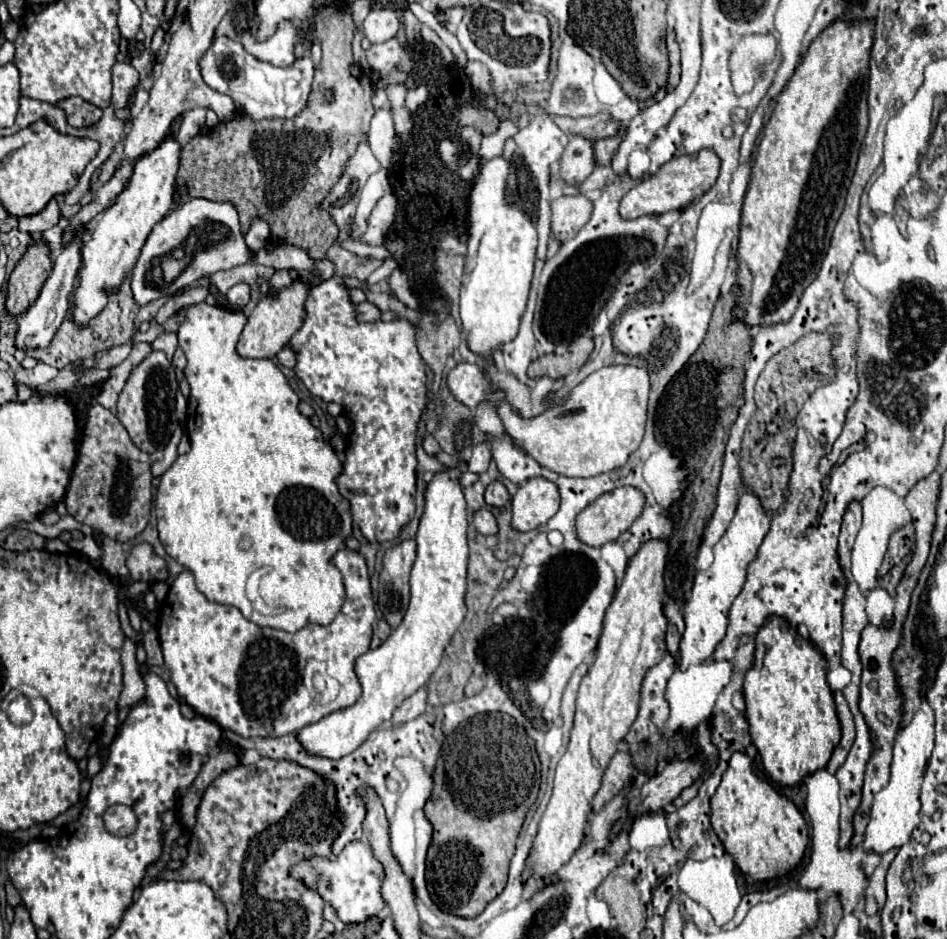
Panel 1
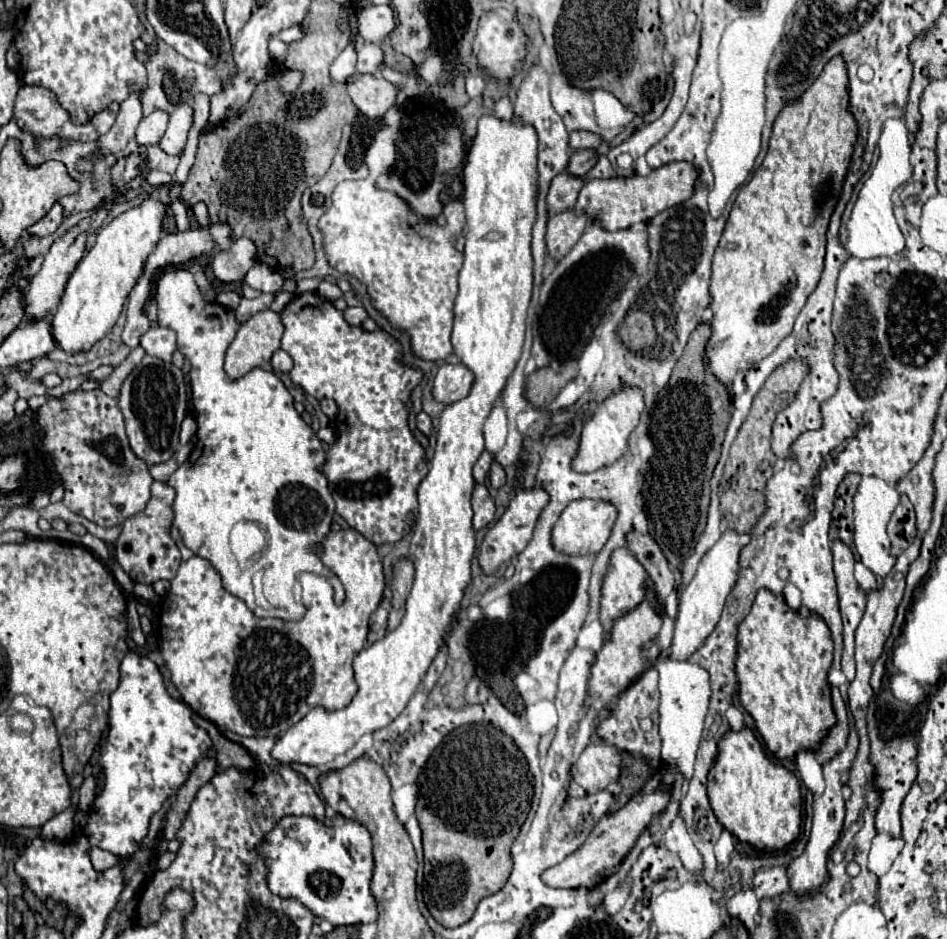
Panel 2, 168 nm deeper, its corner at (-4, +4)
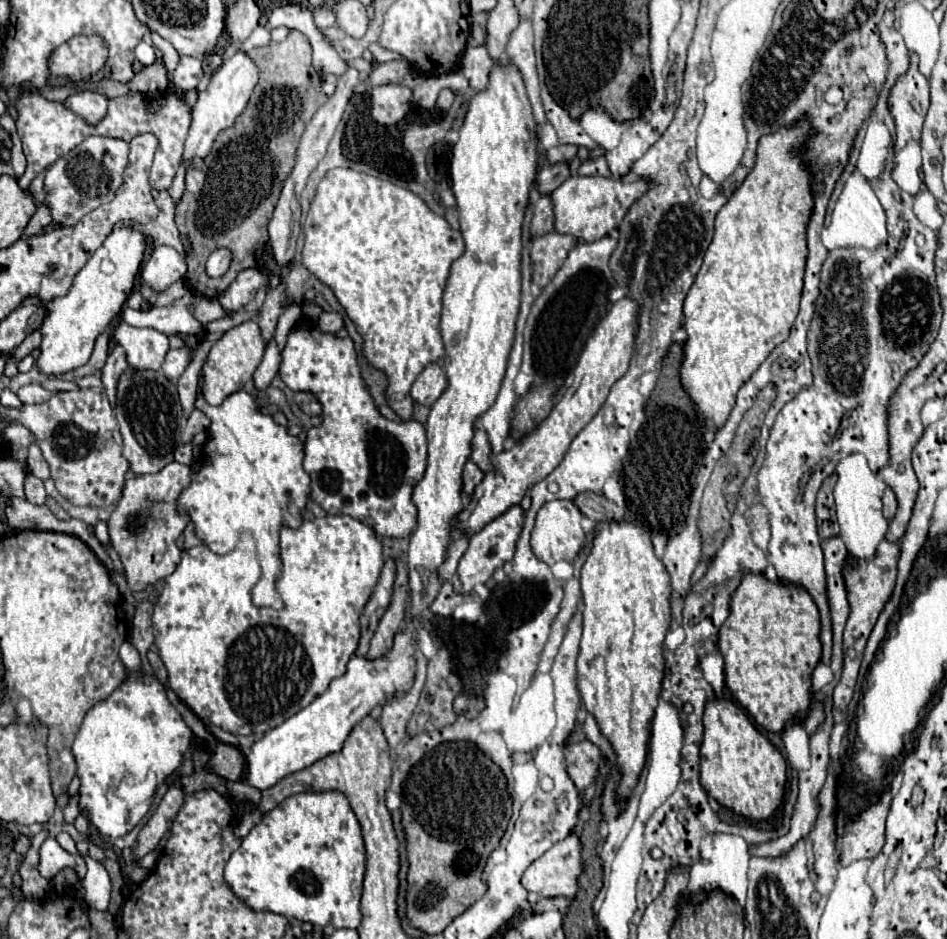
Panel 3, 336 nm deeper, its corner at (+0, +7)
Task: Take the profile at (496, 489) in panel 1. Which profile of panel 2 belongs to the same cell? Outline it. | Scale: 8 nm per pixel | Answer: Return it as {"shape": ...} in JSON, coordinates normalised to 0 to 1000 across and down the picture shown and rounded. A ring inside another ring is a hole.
{"shape":[[[525,490],[518,492],[518,505],[516,505],[516,509],[518,509],[518,518],[521,520],[529,520],[533,515],[533,501],[529,498],[529,494],[525,494]]]}

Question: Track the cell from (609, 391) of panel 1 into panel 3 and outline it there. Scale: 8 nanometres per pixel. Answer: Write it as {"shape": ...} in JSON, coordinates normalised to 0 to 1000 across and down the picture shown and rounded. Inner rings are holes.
{"shape":[[[457,387],[451,389],[438,404],[436,412],[434,412],[434,423],[445,429],[445,431],[457,431],[461,427],[461,423],[466,423],[466,419],[472,414],[472,401],[466,389]]]}

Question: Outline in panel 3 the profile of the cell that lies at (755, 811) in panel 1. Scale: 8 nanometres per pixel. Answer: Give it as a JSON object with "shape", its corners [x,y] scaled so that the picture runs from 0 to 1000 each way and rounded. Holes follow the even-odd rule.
{"shape":[[[755,744],[744,753],[744,783],[740,791],[740,836],[749,849],[753,849],[759,857],[768,859],[776,868],[785,868],[791,874],[810,874],[818,870],[831,834],[831,813],[827,804],[812,791],[808,783],[799,778],[799,774],[791,768],[789,759],[778,753],[774,747]]]}

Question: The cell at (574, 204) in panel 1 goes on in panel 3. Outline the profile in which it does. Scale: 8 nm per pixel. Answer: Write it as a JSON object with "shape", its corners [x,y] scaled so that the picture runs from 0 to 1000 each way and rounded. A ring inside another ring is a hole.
{"shape":[[[588,246],[563,255],[561,280],[563,280],[563,301],[567,306],[576,306],[582,299],[584,291],[588,291],[592,278],[597,278],[605,259],[607,259],[605,250]]]}

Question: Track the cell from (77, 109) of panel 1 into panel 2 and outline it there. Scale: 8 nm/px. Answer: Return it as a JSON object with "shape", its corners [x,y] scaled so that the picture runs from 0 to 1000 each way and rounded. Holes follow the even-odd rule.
{"shape":[[[22,92],[18,98],[18,106],[16,106],[16,128],[18,134],[26,141],[26,134],[31,136],[31,143],[35,143],[37,147],[64,147],[64,149],[77,149],[77,151],[98,151],[105,145],[109,145],[111,141],[115,141],[115,136],[119,134],[119,128],[124,124],[124,115],[126,111],[117,111],[117,115],[113,115],[111,119],[107,119],[102,124],[100,136],[102,138],[90,138],[88,134],[79,134],[73,128],[73,121],[67,117],[67,113],[58,106],[56,98],[52,98],[50,94],[41,94],[41,92]]]}

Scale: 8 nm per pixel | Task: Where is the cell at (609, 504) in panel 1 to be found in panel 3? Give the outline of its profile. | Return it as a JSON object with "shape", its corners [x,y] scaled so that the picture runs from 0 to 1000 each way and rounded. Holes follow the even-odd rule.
{"shape":[[[605,534],[576,536],[567,546],[567,557],[561,568],[563,589],[578,602],[584,602],[588,597],[605,597],[611,591],[611,587],[618,583],[618,565],[614,561],[614,553],[616,553],[616,546]]]}

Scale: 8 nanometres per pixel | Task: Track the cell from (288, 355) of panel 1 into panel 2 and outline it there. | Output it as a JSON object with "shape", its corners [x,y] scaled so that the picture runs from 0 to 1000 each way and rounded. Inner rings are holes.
{"shape":[[[293,373],[288,375],[288,381],[286,381],[286,390],[288,390],[288,396],[305,396],[309,392],[309,383],[307,379],[301,375],[301,373]]]}

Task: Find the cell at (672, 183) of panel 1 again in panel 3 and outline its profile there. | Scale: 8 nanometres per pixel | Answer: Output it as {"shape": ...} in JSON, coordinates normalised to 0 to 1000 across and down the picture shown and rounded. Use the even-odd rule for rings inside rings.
{"shape":[[[603,186],[590,201],[582,206],[586,223],[586,246],[603,248],[614,257],[630,257],[639,252],[643,246],[652,244],[652,240],[662,229],[666,218],[675,210],[679,210],[687,199],[690,195],[685,191],[673,191],[668,195],[660,195],[647,188]]]}

